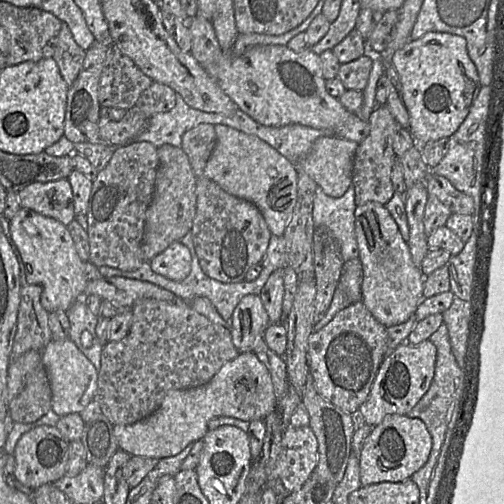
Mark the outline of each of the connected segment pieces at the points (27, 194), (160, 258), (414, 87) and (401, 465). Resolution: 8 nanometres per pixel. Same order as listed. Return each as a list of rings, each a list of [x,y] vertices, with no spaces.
[[[69,180],[34,182],[17,192],[21,208],[57,219],[65,226],[75,219],[73,193]]]
[[[180,241],[171,243],[149,261],[155,273],[174,281],[182,281],[190,273],[191,263],[191,252]]]
[[[427,32],[390,56],[397,74],[397,90],[409,114],[408,131],[414,144],[449,138],[467,117],[481,84],[477,68],[467,52],[462,36]]]
[[[399,414],[387,415],[379,425],[373,427],[361,448],[359,458],[361,487],[381,482],[396,483],[410,478],[427,462],[432,445],[431,434],[421,419]]]

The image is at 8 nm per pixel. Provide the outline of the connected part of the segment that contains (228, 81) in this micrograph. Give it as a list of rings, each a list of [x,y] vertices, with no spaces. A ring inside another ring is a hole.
[[[287,45],[255,46],[241,56],[230,52],[205,70],[231,98],[239,110],[261,125],[283,127],[300,124],[322,130],[324,136],[341,137],[361,143],[370,132],[367,120],[345,109],[339,98],[326,91],[320,56],[307,47],[295,52]]]

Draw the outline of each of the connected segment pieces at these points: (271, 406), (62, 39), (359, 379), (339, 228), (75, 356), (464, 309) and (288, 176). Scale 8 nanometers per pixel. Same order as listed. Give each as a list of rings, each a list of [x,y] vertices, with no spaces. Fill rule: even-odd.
[[[241,352],[224,364],[208,383],[169,391],[151,415],[133,424],[114,425],[114,434],[119,449],[129,455],[162,459],[175,456],[190,443],[203,440],[212,419],[225,416],[248,422],[264,420],[276,410],[278,401],[269,370],[256,352]]]
[[[65,23],[62,24],[56,38],[57,45],[53,58],[57,62],[62,77],[71,86],[82,68],[86,50],[76,43]]]
[[[356,302],[339,311],[323,328],[313,332],[308,339],[307,363],[314,387],[319,395],[351,414],[366,401],[380,365],[387,356],[387,331],[362,302]]]
[[[352,186],[339,198],[326,195],[317,188],[313,200],[313,220],[315,227],[326,227],[340,243],[344,262],[358,258],[359,250],[355,237],[356,210],[355,191]]]
[[[67,338],[49,342],[41,351],[41,362],[51,387],[51,410],[59,417],[70,413],[80,413],[94,399],[98,369],[73,341]]]
[[[456,297],[451,306],[443,313],[443,324],[448,330],[452,352],[462,370],[470,314],[470,302]]]
[[[222,124],[215,126],[215,133],[216,145],[205,166],[203,176],[218,184],[225,192],[253,203],[263,215],[272,235],[282,236],[297,202],[299,173],[295,164],[256,136]]]

